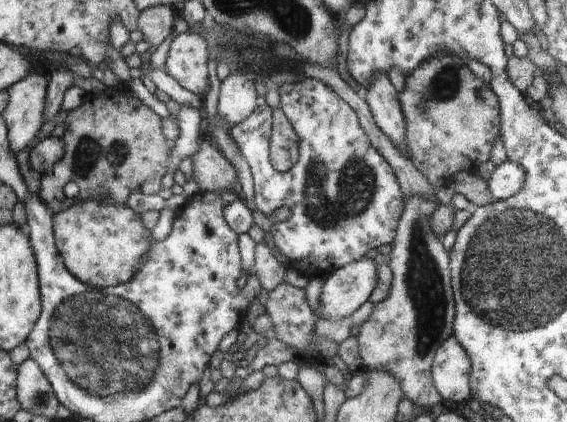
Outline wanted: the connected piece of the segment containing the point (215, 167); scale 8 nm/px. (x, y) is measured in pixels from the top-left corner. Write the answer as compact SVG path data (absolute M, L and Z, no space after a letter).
M205 137L192 157L193 179L197 182L200 192L217 192L237 190L237 171L218 146Z

